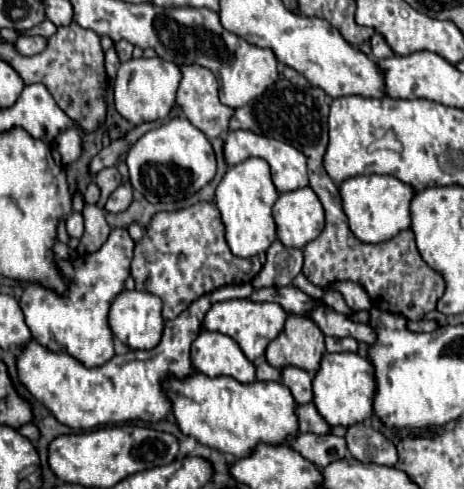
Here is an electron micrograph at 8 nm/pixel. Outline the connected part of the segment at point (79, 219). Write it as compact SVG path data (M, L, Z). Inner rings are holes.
M73 211L67 219L67 233L69 237L81 237L83 235L83 215L79 211Z

